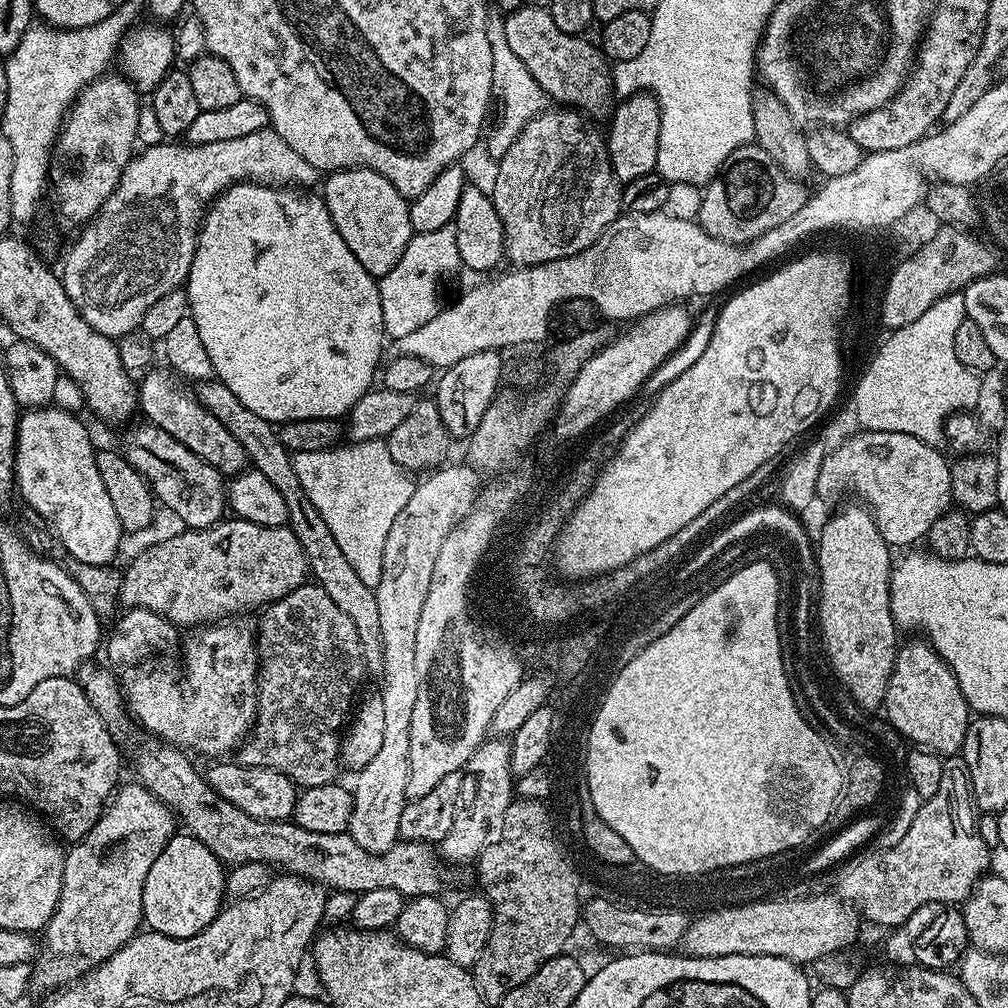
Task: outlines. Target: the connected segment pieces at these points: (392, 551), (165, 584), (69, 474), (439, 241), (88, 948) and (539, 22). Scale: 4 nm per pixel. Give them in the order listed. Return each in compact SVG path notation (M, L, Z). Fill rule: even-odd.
M445 463L429 471L424 480L415 485L410 500L398 513L390 534L386 537L386 546L382 559L382 578L374 589L378 602L378 618L382 625L382 647L384 649L384 689L379 689L385 707L385 728L382 746L378 754L366 762L366 766L355 773L356 788L352 792L354 810L348 831L354 842L367 852L388 852L400 840L398 822L402 822L402 810L409 798L406 794L406 782L410 778L410 722L414 719L414 702L418 702L418 662L414 662L414 642L418 638L418 618L422 618L422 606L426 602L426 590L430 590L430 578L434 578L434 562L442 544L459 525L460 521L472 511L477 503L476 491L480 488L481 473L467 463Z
M224 518L221 519L219 524L211 524L209 528L180 530L177 536L168 536L165 540L160 540L157 544L152 544L149 548L142 549L140 556L133 558L132 565L130 565L128 569L126 567L123 569L120 577L120 594L118 600L125 609L146 608L154 614L166 618L174 626L180 626L180 624L207 626L213 622L223 621L225 618L235 617L237 614L240 614L236 612L244 612L247 608L257 608L258 610L263 606L271 604L273 600L280 600L286 594L290 594L294 589L299 588L301 584L305 583L308 575L308 560L304 557L302 546L291 528L287 526L282 528L271 528L270 526L258 526L249 520Z
M45 406L42 408L27 409L21 415L20 424L16 427L16 482L15 487L18 489L18 496L24 500L28 500L28 504L52 527L54 535L60 539L60 544L69 553L71 559L78 562L90 562L91 564L112 564L115 561L116 551L120 548L120 536L122 537L122 529L118 522L118 514L114 514L114 502L110 502L110 494L106 494L106 486L102 486L102 477L98 474L98 466L96 465L97 449L92 448L92 436L88 433L86 425L80 421L81 417L75 412L67 412L55 406Z
M455 223L442 226L442 230L412 235L402 258L398 258L398 266L394 266L390 274L379 277L378 280L385 337L397 340L426 326L430 318L440 313L440 283L443 282L444 276L461 271L461 268Z
M139 782L121 783L117 787L94 827L67 849L58 906L47 928L43 929L44 944L42 940L42 947L31 965L31 983L35 987L37 984L40 988L56 990L61 986L79 981L85 974L99 968L123 944L130 942L132 937L141 931L144 924L142 886L146 882L146 874L150 874L150 866L154 866L154 858L158 858L158 854L166 850L166 846L177 832L176 813L157 798L149 788Z
M521 6L504 16L504 33L506 42L510 42L510 50L514 50L522 66L526 66L530 74L534 74L534 82L542 86L549 101L556 100L552 102L585 113L609 111L614 100L612 69L593 41L591 44L584 40L588 38L583 35L571 36L558 30L558 25L554 18L550 18L547 8L527 6Z

